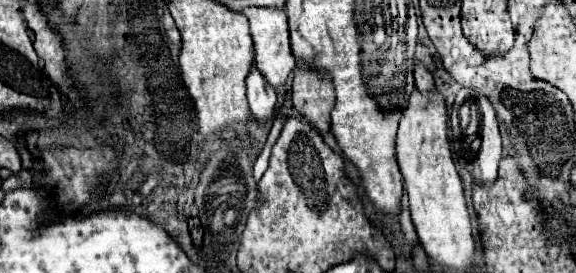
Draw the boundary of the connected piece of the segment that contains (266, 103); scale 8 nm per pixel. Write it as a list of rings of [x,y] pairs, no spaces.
[[[255,67],[251,69],[247,77],[247,101],[255,121],[261,127],[269,127],[275,117],[273,113],[275,113],[277,93],[271,85],[267,85],[267,81],[261,77],[261,73]]]

